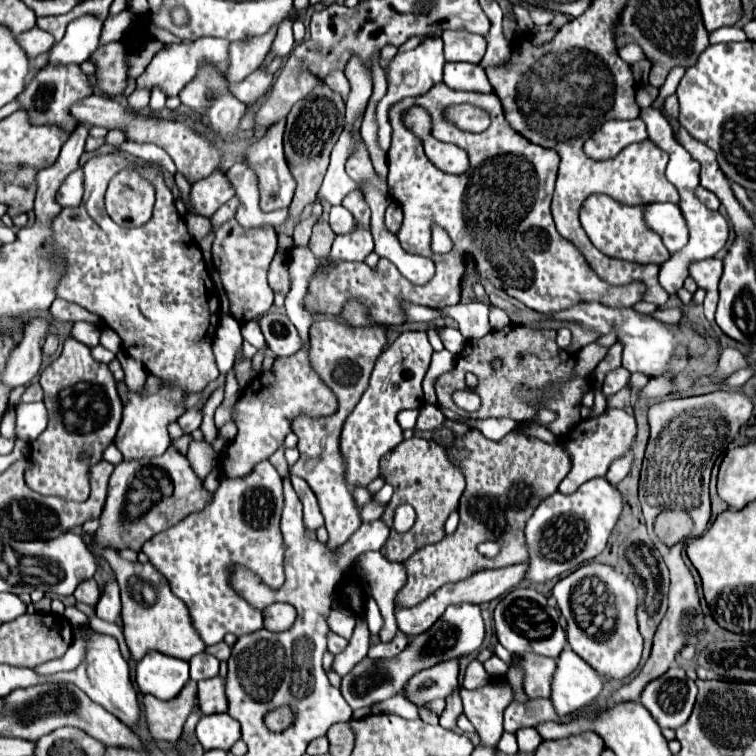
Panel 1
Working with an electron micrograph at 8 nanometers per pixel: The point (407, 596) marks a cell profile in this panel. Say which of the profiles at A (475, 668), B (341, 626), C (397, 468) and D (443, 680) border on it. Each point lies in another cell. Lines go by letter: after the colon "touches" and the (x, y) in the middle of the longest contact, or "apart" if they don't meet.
A: apart
B: apart
C: touches (455, 465)
D: apart

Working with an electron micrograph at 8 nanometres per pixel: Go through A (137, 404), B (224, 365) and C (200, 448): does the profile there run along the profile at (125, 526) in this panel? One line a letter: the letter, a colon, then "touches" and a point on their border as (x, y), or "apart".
A: touches (147, 457)
B: apart
C: touches (193, 469)

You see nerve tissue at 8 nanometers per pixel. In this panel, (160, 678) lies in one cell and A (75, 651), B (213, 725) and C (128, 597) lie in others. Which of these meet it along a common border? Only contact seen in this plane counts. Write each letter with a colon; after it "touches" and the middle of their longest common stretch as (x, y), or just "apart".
A: apart
B: apart
C: touches (164, 653)

